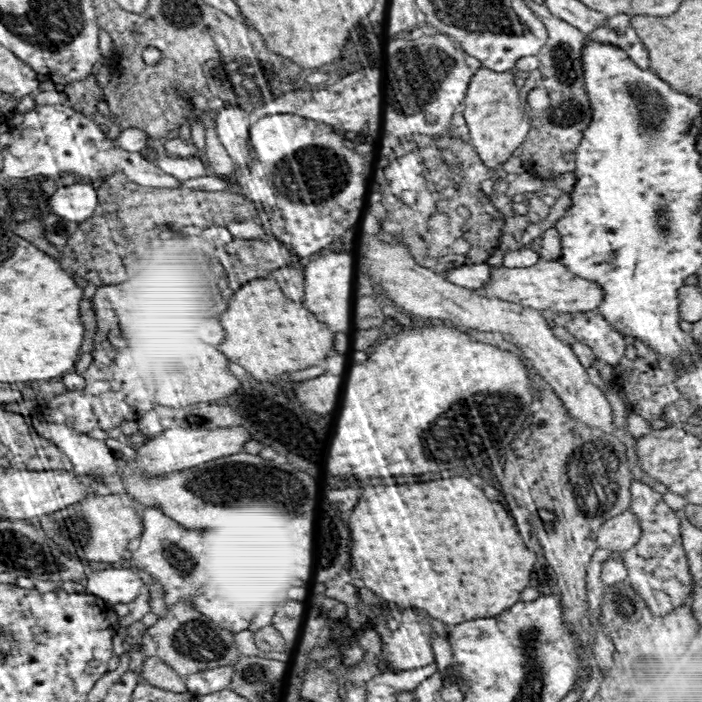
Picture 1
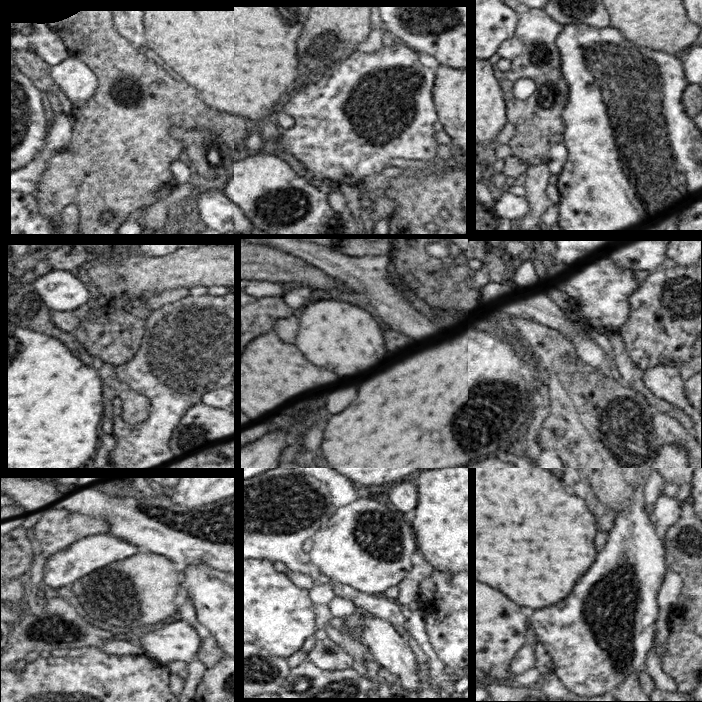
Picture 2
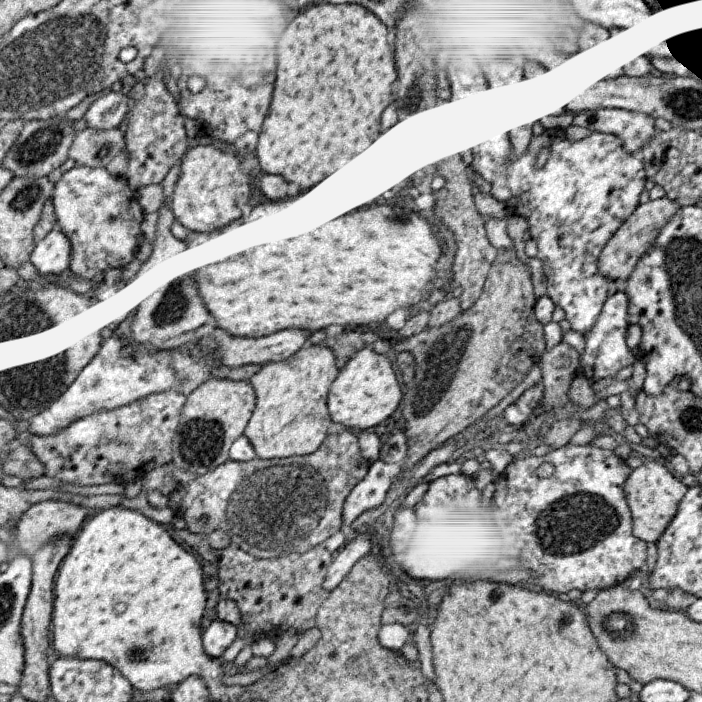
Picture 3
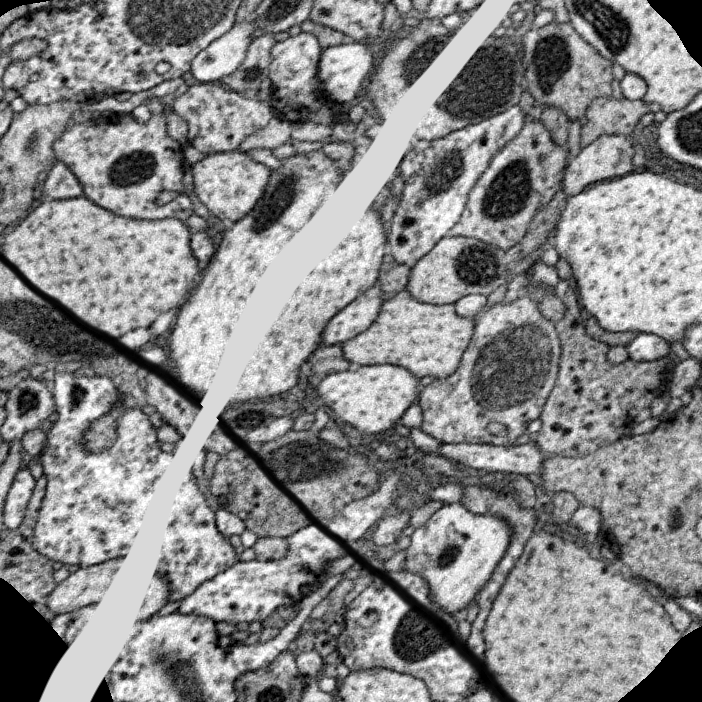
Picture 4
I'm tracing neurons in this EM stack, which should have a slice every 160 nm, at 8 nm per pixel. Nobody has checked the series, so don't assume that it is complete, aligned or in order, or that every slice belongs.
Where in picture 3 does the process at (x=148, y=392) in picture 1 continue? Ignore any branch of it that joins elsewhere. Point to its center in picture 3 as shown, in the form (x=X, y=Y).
(x=274, y=509)

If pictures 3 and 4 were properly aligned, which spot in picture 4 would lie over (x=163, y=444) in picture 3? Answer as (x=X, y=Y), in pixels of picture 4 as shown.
(x=503, y=228)

